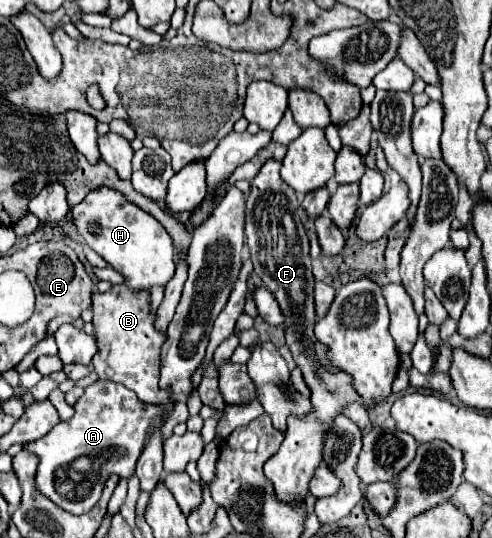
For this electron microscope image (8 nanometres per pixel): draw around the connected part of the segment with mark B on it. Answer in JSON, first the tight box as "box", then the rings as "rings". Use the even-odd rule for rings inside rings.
{"box":[92,284,164,404],"rings":[[[114,284],[108,292],[92,292],[92,312],[94,312],[94,336],[98,352],[92,358],[94,372],[104,378],[126,386],[136,392],[140,402],[162,404],[164,392],[160,392],[160,344],[164,344],[164,334],[154,328],[154,314],[150,314],[150,296],[140,300],[132,296],[122,284]]]}

